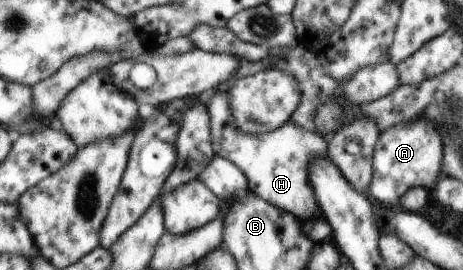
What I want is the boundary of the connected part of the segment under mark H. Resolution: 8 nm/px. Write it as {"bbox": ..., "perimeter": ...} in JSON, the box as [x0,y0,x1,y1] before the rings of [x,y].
{"bbox":[203,90,327,218],"perimeter":[[[218,90],[217,92],[206,93],[203,96],[203,103],[211,120],[212,148],[215,156],[232,161],[246,175],[249,190],[273,207],[289,212],[297,218],[310,217],[312,213],[316,213],[318,217],[322,215],[319,211],[319,204],[316,202],[314,193],[307,181],[307,168],[314,158],[327,153],[326,139],[322,138],[316,131],[310,132],[303,129],[299,124],[294,124],[292,119],[285,126],[267,133],[249,134],[248,132],[242,132],[235,122],[228,91],[220,92]]]}

